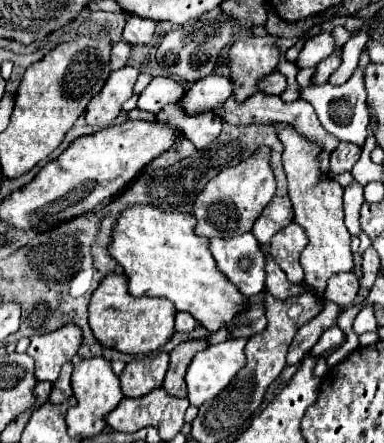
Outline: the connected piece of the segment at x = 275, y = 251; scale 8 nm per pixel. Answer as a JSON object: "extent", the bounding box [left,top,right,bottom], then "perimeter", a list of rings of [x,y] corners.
{"extent":[270,222,306,284],"perimeter":[[[290,222],[286,228],[282,228],[278,234],[272,236],[270,242],[270,254],[280,264],[280,268],[286,272],[288,280],[294,284],[302,284],[304,272],[298,262],[300,252],[306,248],[306,234],[302,228],[294,222]]]}

